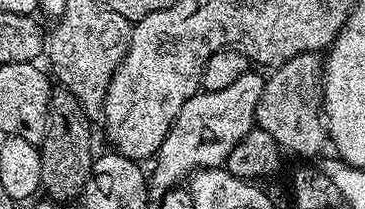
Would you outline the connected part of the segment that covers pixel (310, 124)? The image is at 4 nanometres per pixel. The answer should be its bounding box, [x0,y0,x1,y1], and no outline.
[255,54,329,159]

